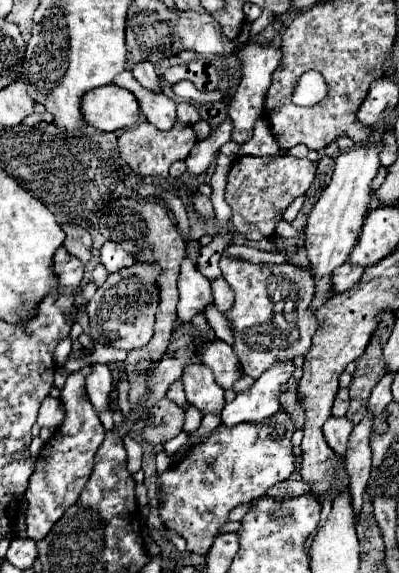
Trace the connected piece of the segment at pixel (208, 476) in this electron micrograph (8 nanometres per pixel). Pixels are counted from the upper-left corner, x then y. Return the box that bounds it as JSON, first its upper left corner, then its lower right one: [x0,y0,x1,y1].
[158,412,294,556]

